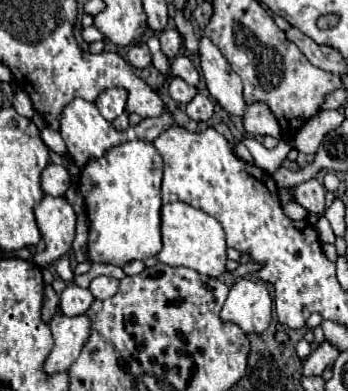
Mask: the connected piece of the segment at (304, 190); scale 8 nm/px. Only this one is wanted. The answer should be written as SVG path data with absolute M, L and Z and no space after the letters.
M309 179L305 183L301 183L293 193L281 191L279 195L281 195L283 203L295 201L295 203L301 203L307 211L311 211L311 217L309 217L311 223L315 223L319 219L319 215L325 211L325 187L317 179Z

